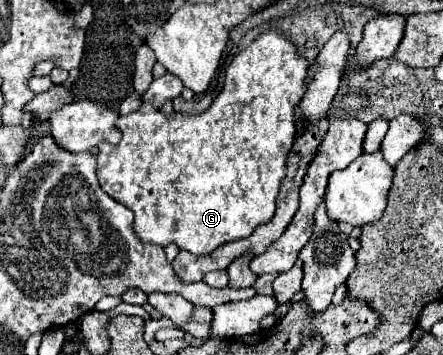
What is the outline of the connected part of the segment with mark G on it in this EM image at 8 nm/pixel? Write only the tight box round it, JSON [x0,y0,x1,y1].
[97,30,310,254]

